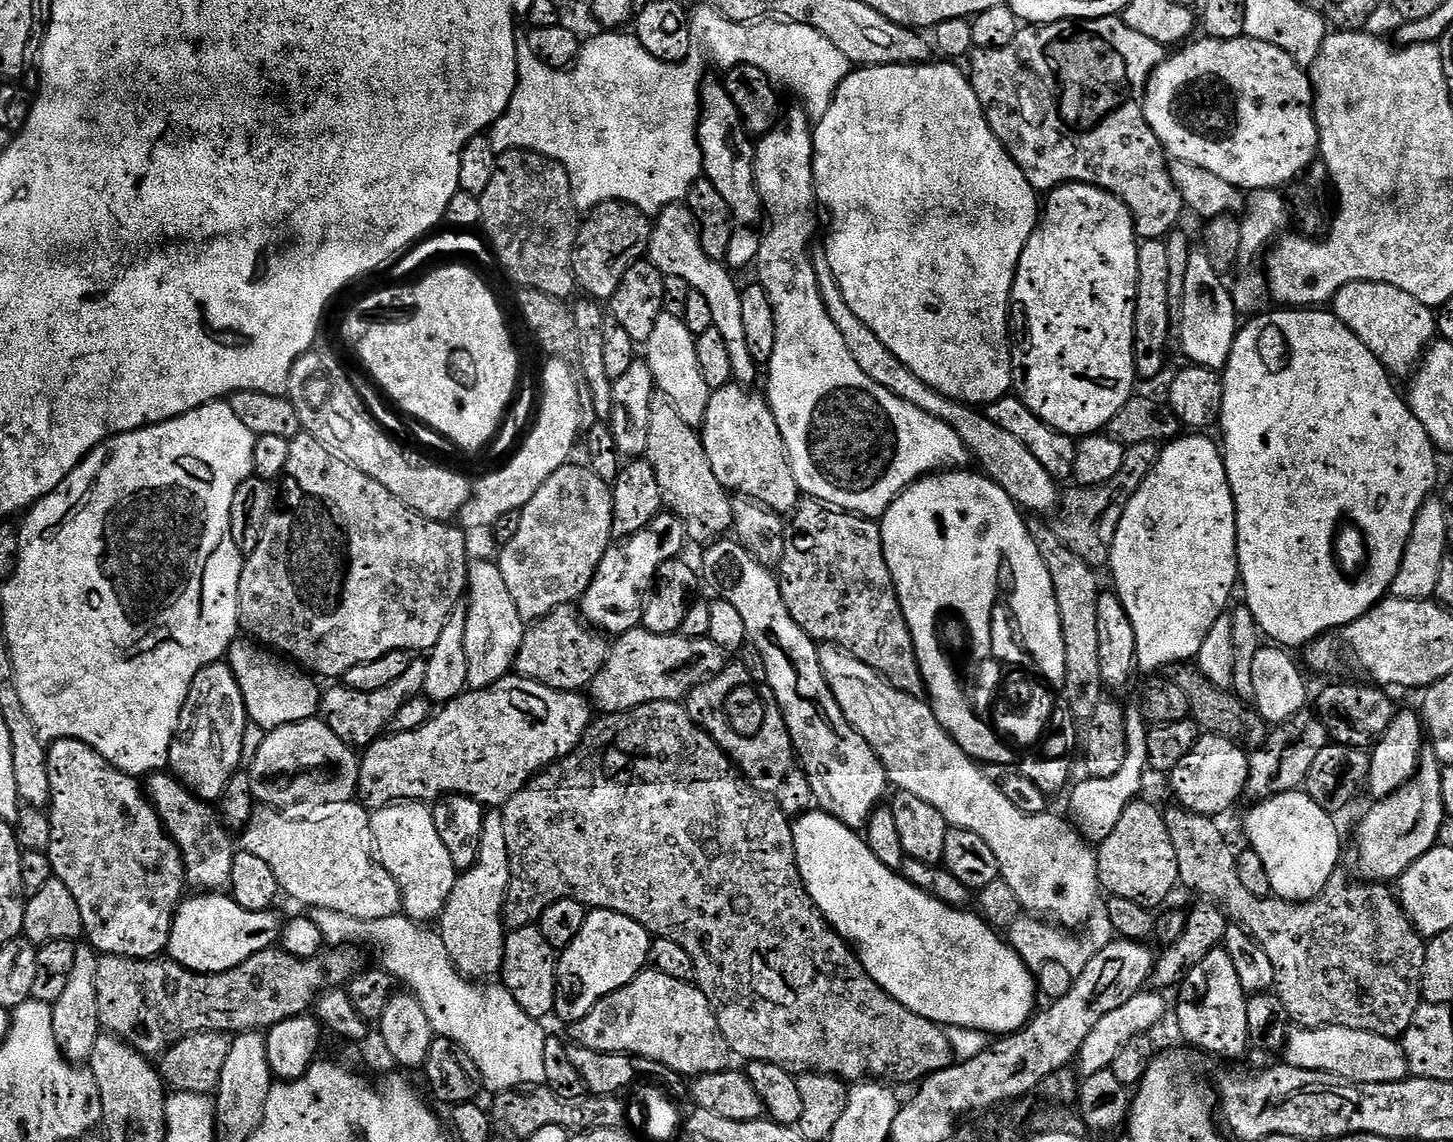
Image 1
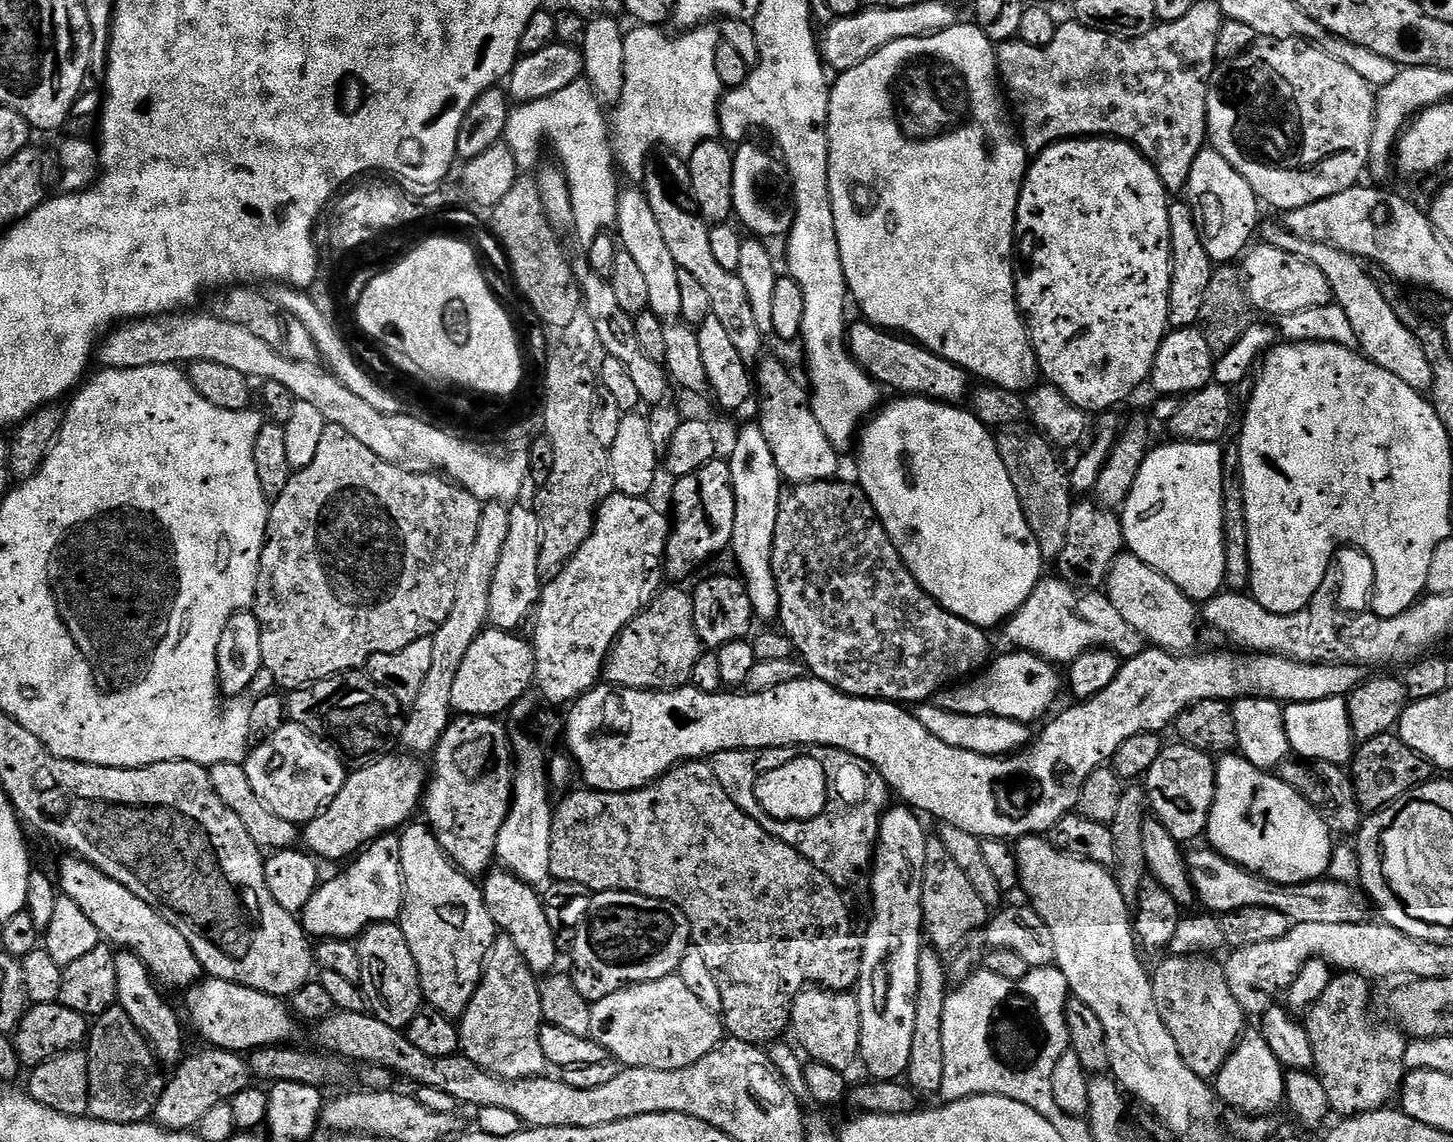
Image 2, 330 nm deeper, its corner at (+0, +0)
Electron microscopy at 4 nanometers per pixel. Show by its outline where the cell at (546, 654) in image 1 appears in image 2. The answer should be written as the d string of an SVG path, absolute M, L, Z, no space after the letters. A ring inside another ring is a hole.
M668 588L656 601L649 603L644 611L631 620L620 631L620 636L608 654L608 663L604 666L603 679L609 684L622 688L646 688L649 692L663 692L673 688L683 688L691 681L694 664L702 655L700 648L702 632L694 618L692 592L683 592L680 588Z

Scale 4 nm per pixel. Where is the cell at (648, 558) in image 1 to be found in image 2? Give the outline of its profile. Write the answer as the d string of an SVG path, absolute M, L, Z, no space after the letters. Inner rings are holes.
M715 458L692 474L675 481L666 553L666 572L688 576L699 564L727 549L734 534L734 486L727 459Z

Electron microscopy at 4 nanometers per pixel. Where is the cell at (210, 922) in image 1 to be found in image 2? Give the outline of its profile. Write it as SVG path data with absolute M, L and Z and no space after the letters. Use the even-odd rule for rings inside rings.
M357 855L347 865L348 872L333 880L325 879L312 895L302 913L309 937L356 938L374 924L399 921L404 905L404 879L399 859L392 858L389 864L383 864L376 856L364 855Z

